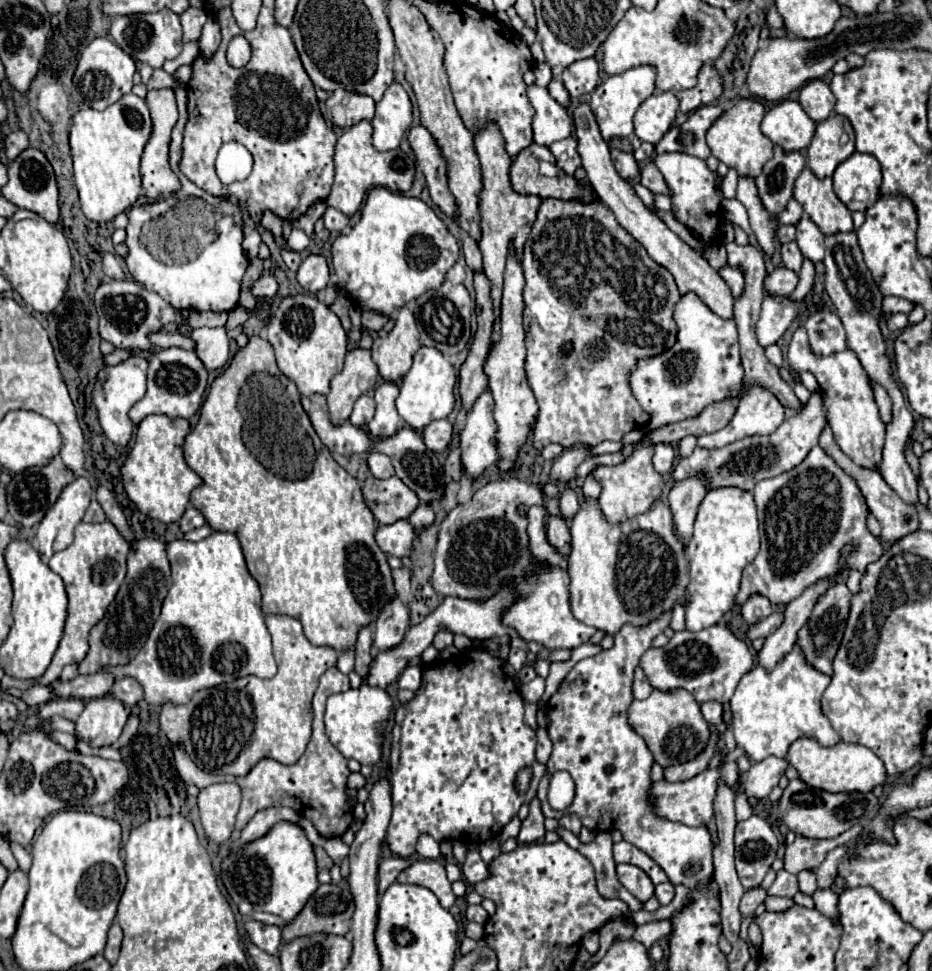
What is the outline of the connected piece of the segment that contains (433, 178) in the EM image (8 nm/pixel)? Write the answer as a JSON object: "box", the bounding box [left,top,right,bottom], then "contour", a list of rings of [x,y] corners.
{"box":[408,126,458,218],"contour":[[[414,126],[408,134],[408,142],[416,154],[418,166],[422,168],[430,198],[432,202],[450,218],[456,216],[458,206],[456,198],[452,196],[448,188],[448,168],[446,168],[446,158],[442,156],[442,150],[436,144],[436,138],[424,128],[424,126]]]}

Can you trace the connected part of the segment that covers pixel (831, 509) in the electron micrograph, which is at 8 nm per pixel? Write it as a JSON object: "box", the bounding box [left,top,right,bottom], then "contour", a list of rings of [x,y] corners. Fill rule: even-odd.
{"box":[738,446,884,606],"contour":[[[820,446],[812,448],[804,462],[790,472],[756,484],[752,494],[758,508],[762,548],[744,570],[738,606],[742,606],[752,594],[766,596],[774,606],[786,606],[800,596],[812,580],[832,576],[832,572],[840,568],[836,560],[840,548],[844,548],[848,540],[860,544],[860,552],[852,556],[848,570],[854,568],[866,572],[866,566],[876,562],[884,552],[880,540],[866,528],[868,506],[864,504],[856,482],[852,482],[846,472],[840,472],[836,462]]]}

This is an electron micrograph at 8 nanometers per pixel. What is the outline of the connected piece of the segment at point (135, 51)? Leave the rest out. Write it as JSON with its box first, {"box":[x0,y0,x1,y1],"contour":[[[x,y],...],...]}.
{"box":[110,8,182,68],"contour":[[[162,8],[154,14],[136,14],[136,16],[118,16],[112,20],[110,28],[116,44],[130,54],[134,60],[144,62],[152,68],[162,68],[166,60],[174,60],[182,52],[182,24],[180,16],[168,8]]]}

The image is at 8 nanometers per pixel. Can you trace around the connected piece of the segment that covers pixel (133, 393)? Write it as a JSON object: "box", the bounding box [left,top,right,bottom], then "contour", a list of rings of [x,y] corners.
{"box":[92,354,148,448],"contour":[[[134,354],[116,366],[106,366],[104,372],[100,372],[100,384],[96,384],[96,392],[92,392],[92,400],[94,406],[98,408],[98,418],[104,434],[108,436],[108,440],[112,440],[122,448],[128,446],[132,440],[134,424],[128,418],[128,410],[146,394],[146,372],[148,372],[148,360],[144,356]]]}

